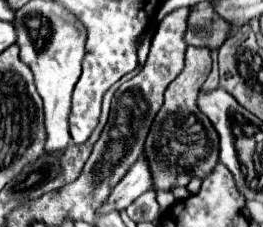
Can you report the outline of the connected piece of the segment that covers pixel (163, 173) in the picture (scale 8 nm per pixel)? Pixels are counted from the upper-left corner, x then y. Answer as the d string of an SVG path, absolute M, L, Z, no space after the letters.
M188 46L186 66L182 74L168 86L166 100L154 118L152 130L148 132L142 156L148 160L152 170L154 190L172 190L176 186L188 186L192 178L206 178L218 164L218 134L206 114L196 106L200 84L210 72L210 50Z

